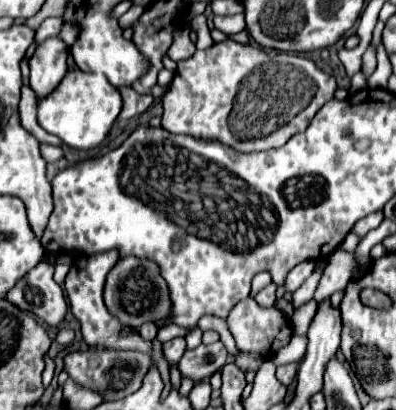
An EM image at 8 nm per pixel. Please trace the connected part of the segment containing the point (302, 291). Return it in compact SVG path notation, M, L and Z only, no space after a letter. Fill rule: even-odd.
M317 260L313 274L303 282L303 286L301 286L299 290L293 292L293 296L295 296L295 298L293 298L293 300L295 300L295 302L293 302L293 308L301 306L303 302L307 302L307 300L315 294L315 288L317 288L321 276L323 276L323 266L325 266L325 260Z

